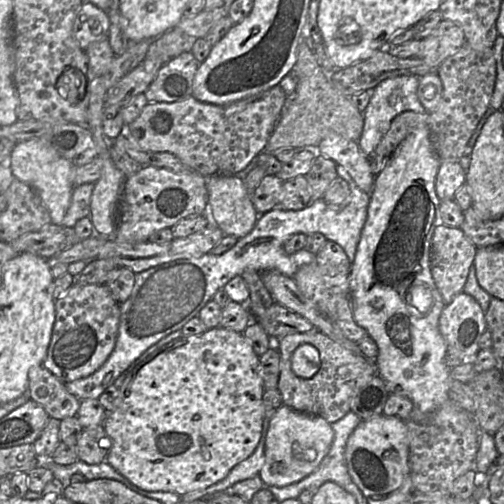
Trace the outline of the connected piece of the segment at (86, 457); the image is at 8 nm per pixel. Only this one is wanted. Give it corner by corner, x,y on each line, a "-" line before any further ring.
104,423
84,429
76,444
78,459
87,464
99,464
106,460
111,449
111,438

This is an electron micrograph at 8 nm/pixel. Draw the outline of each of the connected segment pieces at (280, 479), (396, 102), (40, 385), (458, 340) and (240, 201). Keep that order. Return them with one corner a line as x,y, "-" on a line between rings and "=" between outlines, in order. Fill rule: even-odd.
282,405
271,417
265,444
265,462
259,472
265,487
296,483
320,465
334,440
332,425
324,418
=
406,74
385,79
380,82
372,91
371,99
365,109
364,125
362,134
358,140
360,149
369,157
379,144
382,137
390,128
392,120
405,111
416,113
427,113
419,101
417,89
420,77
413,74
=
42,365
28,372
30,399
40,404
50,418
59,421
77,415
81,400
69,393
65,383
=
464,291
445,305
439,318
439,330
448,347
454,347
465,357
474,357
480,350
479,341
486,328
485,312
=
216,174
206,178
208,210
212,222
224,235
245,237
255,226
256,212
243,180
237,175

